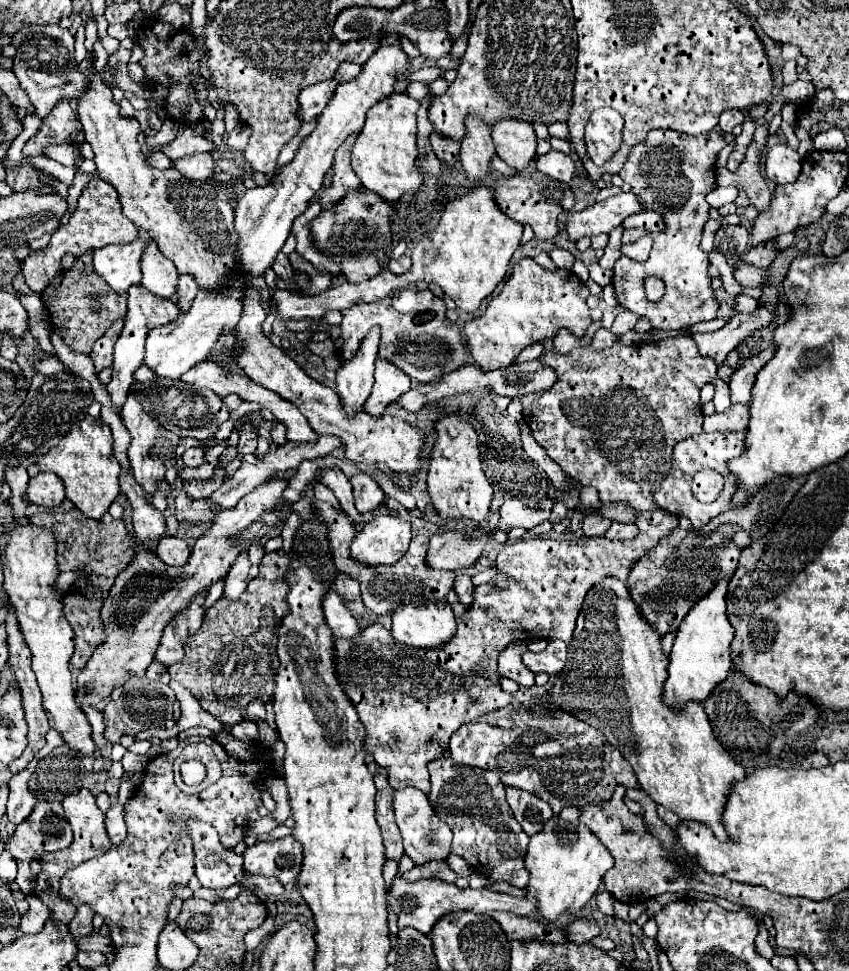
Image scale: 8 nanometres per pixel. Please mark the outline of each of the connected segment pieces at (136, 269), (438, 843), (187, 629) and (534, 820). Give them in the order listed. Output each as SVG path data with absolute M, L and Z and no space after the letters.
M138 228L134 242L94 250L94 270L114 292L126 292L132 284L140 284L142 280L140 260L150 242L152 236L146 230Z
M418 788L396 790L394 792L394 814L396 814L396 824L402 832L404 850L414 860L414 864L448 858L450 844L452 844L450 826L440 820L440 816L434 812L434 808L430 808L430 800L424 792L418 792Z
M206 592L204 594L198 594L190 608L186 608L184 612L180 612L174 622L170 622L164 630L164 636L162 636L162 642L154 654L154 660L158 664L162 664L164 668L170 668L170 664L176 664L178 660L182 660L184 656L184 644L190 636L194 636L194 632L198 632L200 624L202 624L202 618L204 618L204 598L206 598Z
M506 788L506 794L508 794L508 804L514 812L514 818L518 820L518 824L524 828L528 836L538 834L554 814L548 802L540 800L530 792L524 792L518 788Z

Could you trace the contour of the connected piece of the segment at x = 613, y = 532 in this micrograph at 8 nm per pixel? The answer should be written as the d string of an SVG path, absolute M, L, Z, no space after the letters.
M614 522L604 536L608 540L630 540L630 538L638 536L638 526L636 524L620 524L620 522Z

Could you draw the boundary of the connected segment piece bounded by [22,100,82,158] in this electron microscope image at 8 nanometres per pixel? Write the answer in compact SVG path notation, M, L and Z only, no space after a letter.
M62 100L62 104L56 104L50 112L50 116L42 118L42 126L38 130L38 134L34 134L22 154L24 158L32 158L32 156L42 156L44 148L52 146L52 144L72 144L72 138L82 130L80 120L76 118L70 100Z

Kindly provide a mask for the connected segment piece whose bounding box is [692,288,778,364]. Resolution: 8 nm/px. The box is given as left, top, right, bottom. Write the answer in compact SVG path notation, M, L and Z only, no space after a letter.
M764 288L764 296L760 298L762 308L758 312L738 314L722 330L708 332L708 334L704 334L704 332L692 334L694 342L698 344L699 354L710 356L718 364L722 364L726 360L728 352L732 348L736 348L740 344L740 340L744 340L746 336L752 336L756 330L766 326L772 320L772 306L770 304L778 302L778 294L772 290L774 288Z

